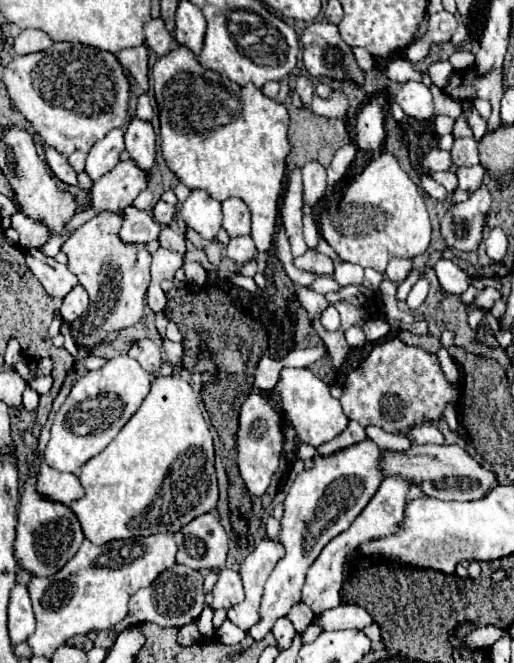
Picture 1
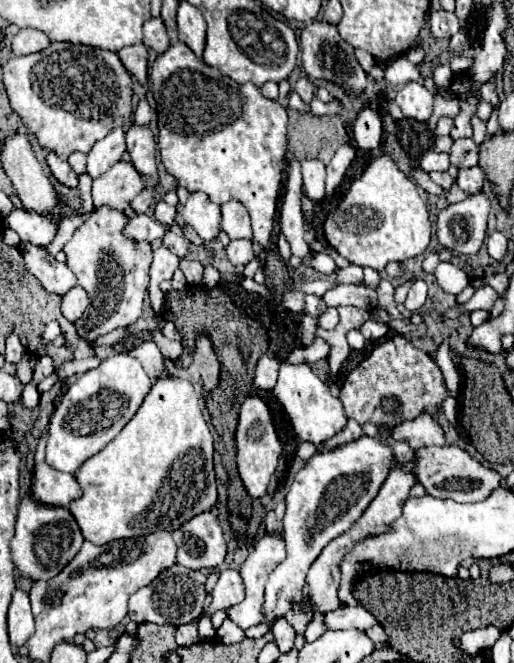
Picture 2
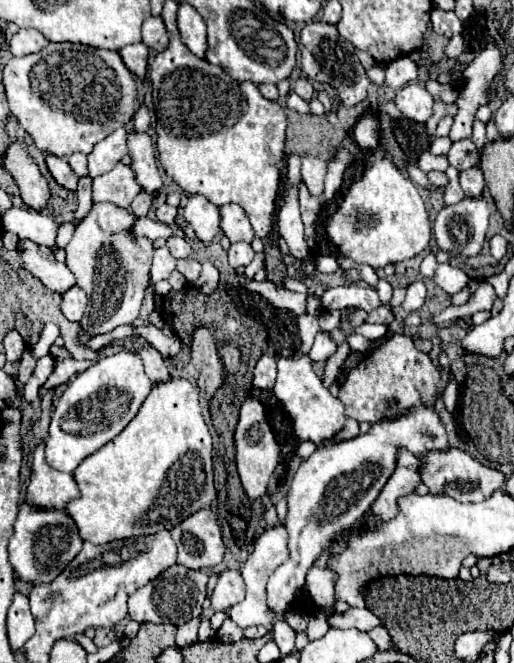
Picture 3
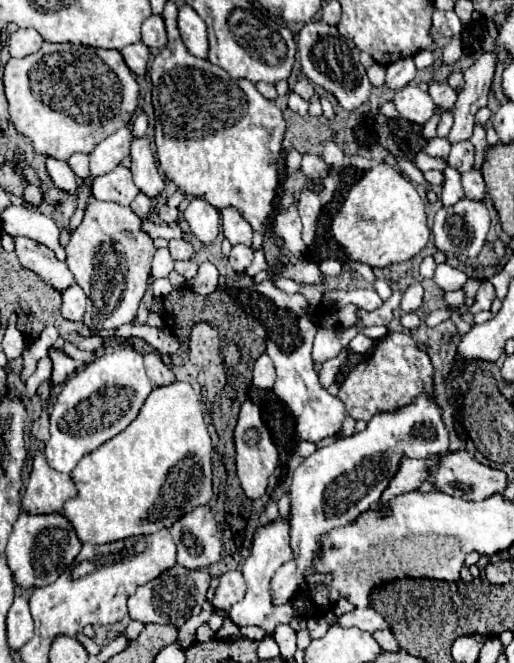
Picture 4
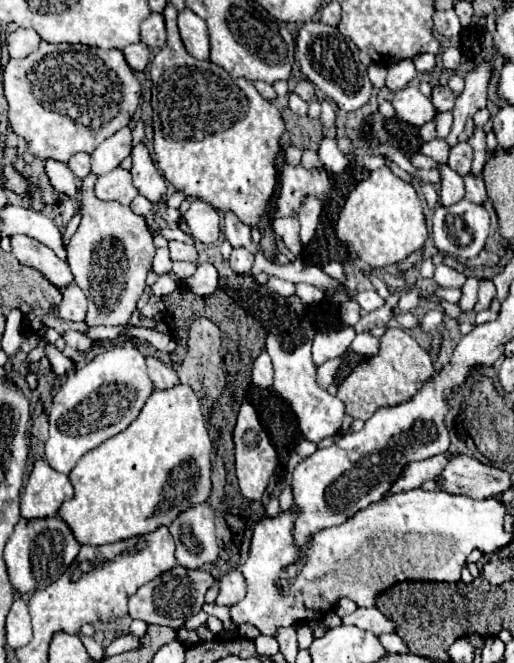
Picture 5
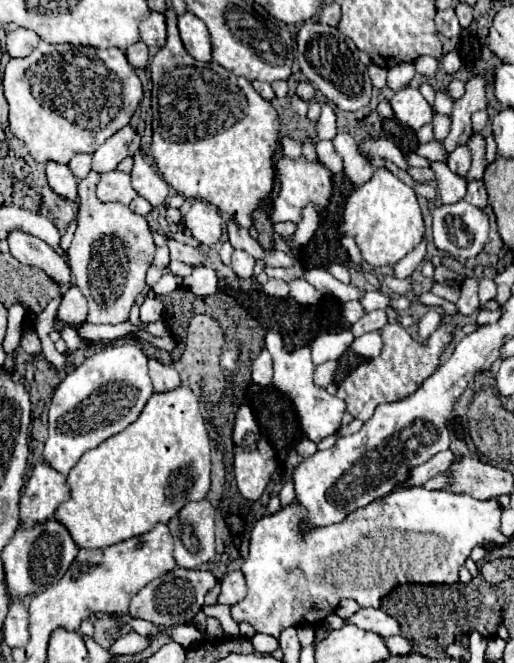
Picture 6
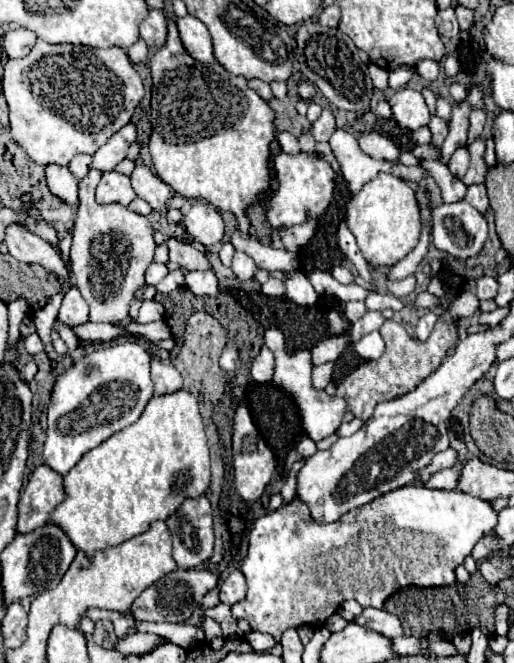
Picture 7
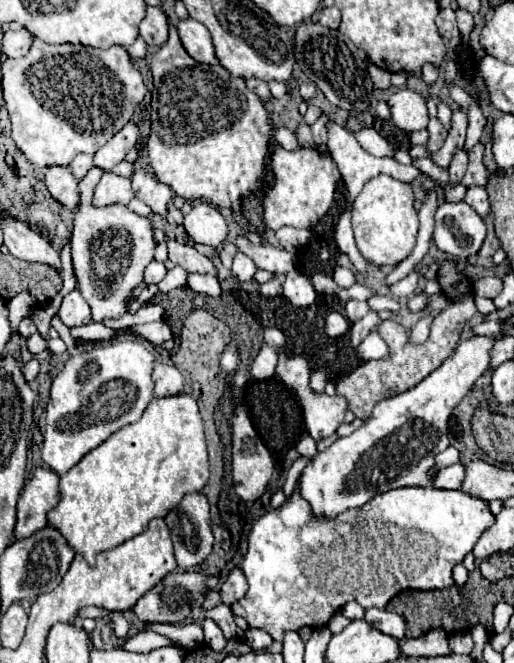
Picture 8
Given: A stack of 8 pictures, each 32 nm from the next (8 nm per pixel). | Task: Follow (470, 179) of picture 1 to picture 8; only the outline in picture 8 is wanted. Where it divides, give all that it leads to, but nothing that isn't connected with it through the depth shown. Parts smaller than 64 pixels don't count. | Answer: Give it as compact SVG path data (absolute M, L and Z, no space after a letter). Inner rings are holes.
M472 186L468 188L468 194L464 198L482 218L488 216L490 212L490 204L488 204L488 194L486 194L486 188L484 186Z

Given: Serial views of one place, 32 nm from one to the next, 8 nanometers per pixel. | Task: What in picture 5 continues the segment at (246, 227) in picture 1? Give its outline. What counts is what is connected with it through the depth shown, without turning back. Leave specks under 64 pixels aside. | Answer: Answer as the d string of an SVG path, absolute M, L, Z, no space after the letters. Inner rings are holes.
M224 212L224 236L232 246L244 246L250 252L256 252L250 230L252 228L248 224L244 224L234 212Z

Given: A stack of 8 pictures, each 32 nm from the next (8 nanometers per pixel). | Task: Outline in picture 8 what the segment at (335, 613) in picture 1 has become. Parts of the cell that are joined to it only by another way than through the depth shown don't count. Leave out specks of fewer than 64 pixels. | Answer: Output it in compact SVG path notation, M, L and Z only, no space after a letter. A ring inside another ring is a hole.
M368 608L364 618L364 622L368 622L372 628L394 636L394 638L404 638L404 618L400 618L394 612L388 610L378 610L378 608Z

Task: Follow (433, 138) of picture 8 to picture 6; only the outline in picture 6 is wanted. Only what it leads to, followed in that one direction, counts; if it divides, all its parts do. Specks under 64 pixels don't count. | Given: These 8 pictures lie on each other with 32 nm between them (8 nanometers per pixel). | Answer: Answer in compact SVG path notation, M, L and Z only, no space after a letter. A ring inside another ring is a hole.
M436 116L436 118L432 120L436 140L444 140L444 138L448 136L448 132L450 132L450 122L452 122L450 116Z

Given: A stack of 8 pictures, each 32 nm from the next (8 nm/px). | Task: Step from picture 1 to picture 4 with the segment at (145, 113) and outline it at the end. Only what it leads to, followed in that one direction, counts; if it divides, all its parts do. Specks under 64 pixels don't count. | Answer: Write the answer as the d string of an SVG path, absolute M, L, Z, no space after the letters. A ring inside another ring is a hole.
M141 112L135 118L132 129L132 135L136 137L145 136L147 128L148 128L148 116L144 112Z

